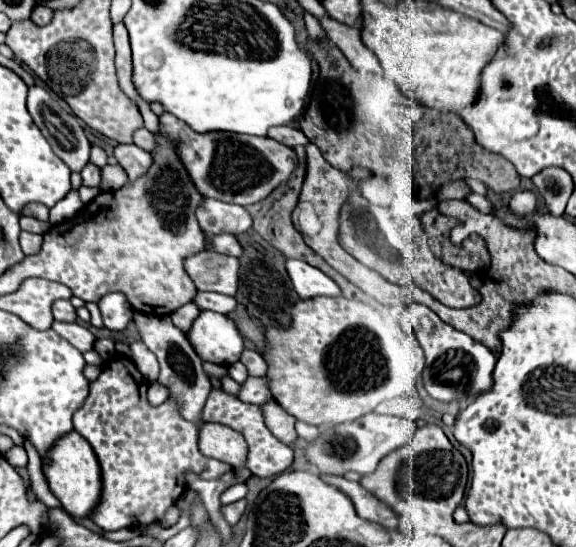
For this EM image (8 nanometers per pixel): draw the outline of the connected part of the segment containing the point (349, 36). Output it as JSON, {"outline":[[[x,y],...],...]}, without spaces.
{"outline":[[[323,16],[319,22],[321,22],[327,38],[339,46],[339,50],[345,54],[345,58],[351,62],[351,66],[359,68],[359,72],[381,72],[381,66],[379,66],[379,60],[375,58],[375,54],[361,42],[359,28],[343,26],[329,16]]]}

